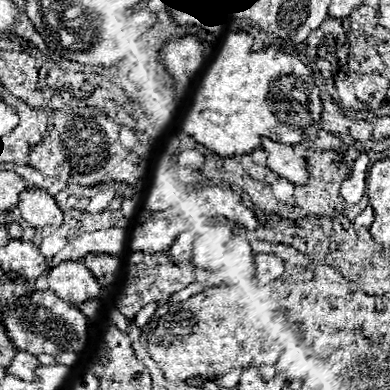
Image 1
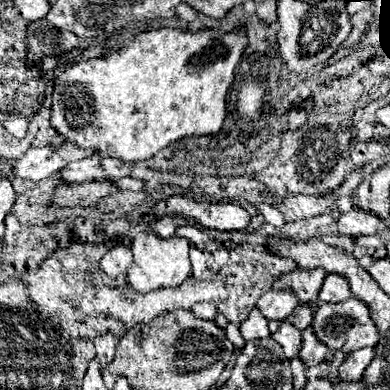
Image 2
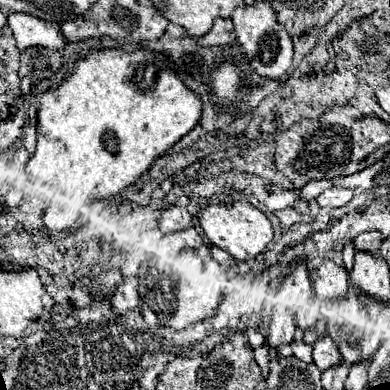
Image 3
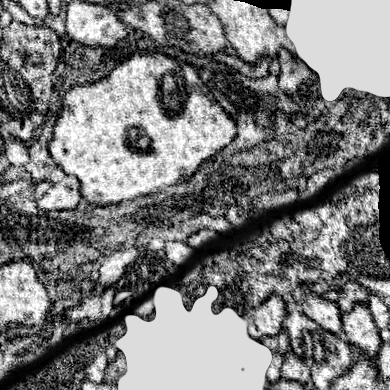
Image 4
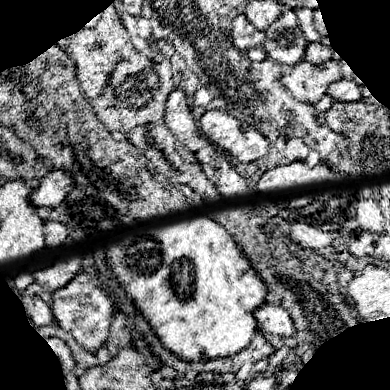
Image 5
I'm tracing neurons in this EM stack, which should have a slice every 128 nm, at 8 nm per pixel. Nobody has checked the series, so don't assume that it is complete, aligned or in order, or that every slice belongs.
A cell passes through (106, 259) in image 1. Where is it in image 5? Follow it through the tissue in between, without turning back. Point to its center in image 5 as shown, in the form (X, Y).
(308, 82)

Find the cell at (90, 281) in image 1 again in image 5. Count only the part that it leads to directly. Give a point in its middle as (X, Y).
(259, 12)

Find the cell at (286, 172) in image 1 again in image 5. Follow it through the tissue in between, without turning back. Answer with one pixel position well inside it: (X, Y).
(276, 320)

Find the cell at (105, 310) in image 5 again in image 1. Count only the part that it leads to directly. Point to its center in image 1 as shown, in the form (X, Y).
(343, 0)

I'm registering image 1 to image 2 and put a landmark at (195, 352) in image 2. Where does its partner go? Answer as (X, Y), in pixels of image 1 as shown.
(169, 338)

